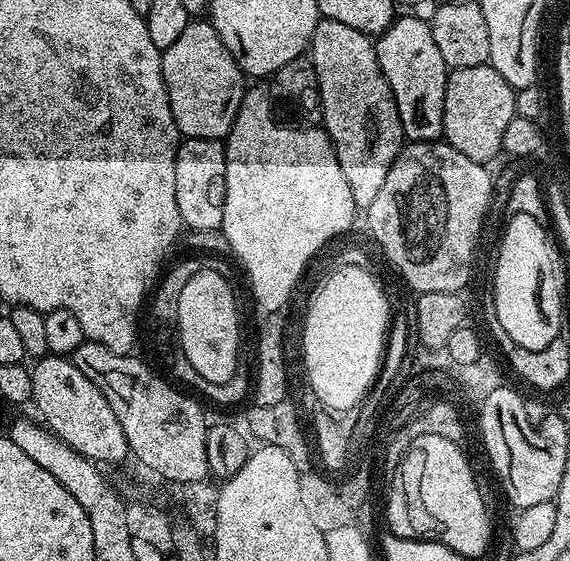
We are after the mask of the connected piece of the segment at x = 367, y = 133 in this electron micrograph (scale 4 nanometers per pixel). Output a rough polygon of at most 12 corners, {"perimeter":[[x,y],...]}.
{"perimeter":[[318,20],[323,128],[355,203],[403,148],[374,38]]}

